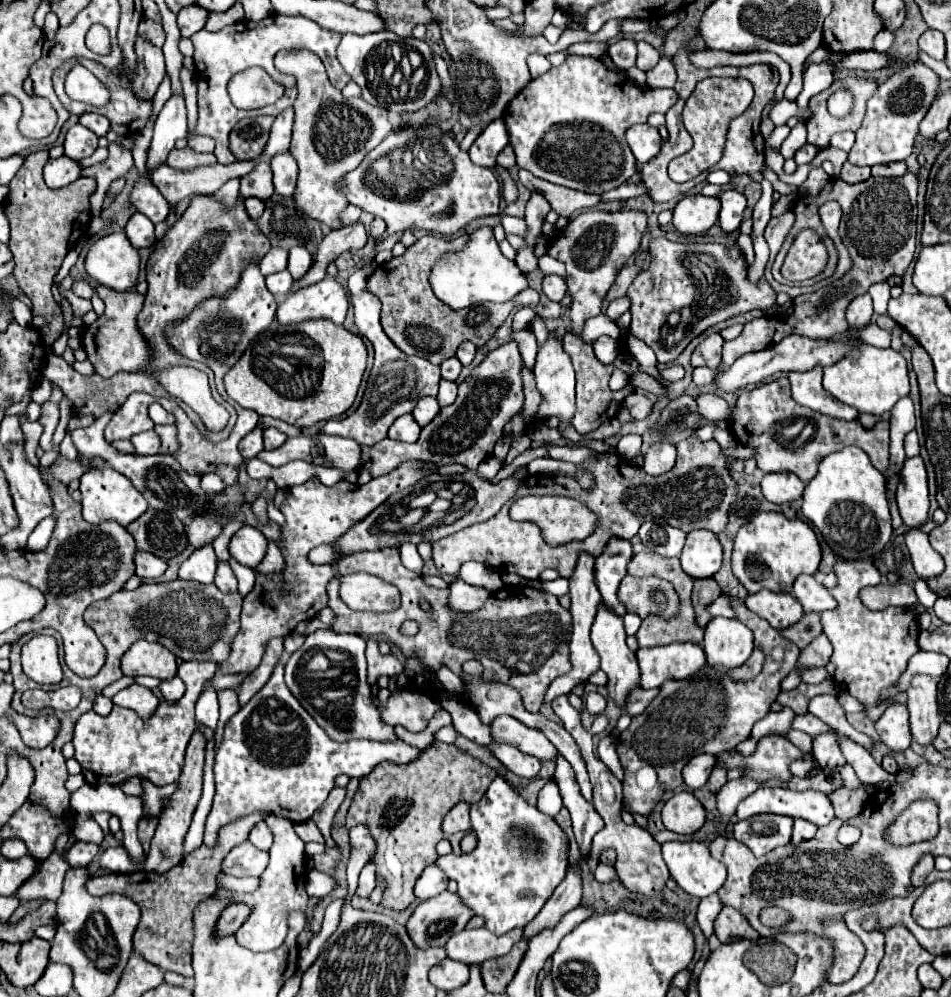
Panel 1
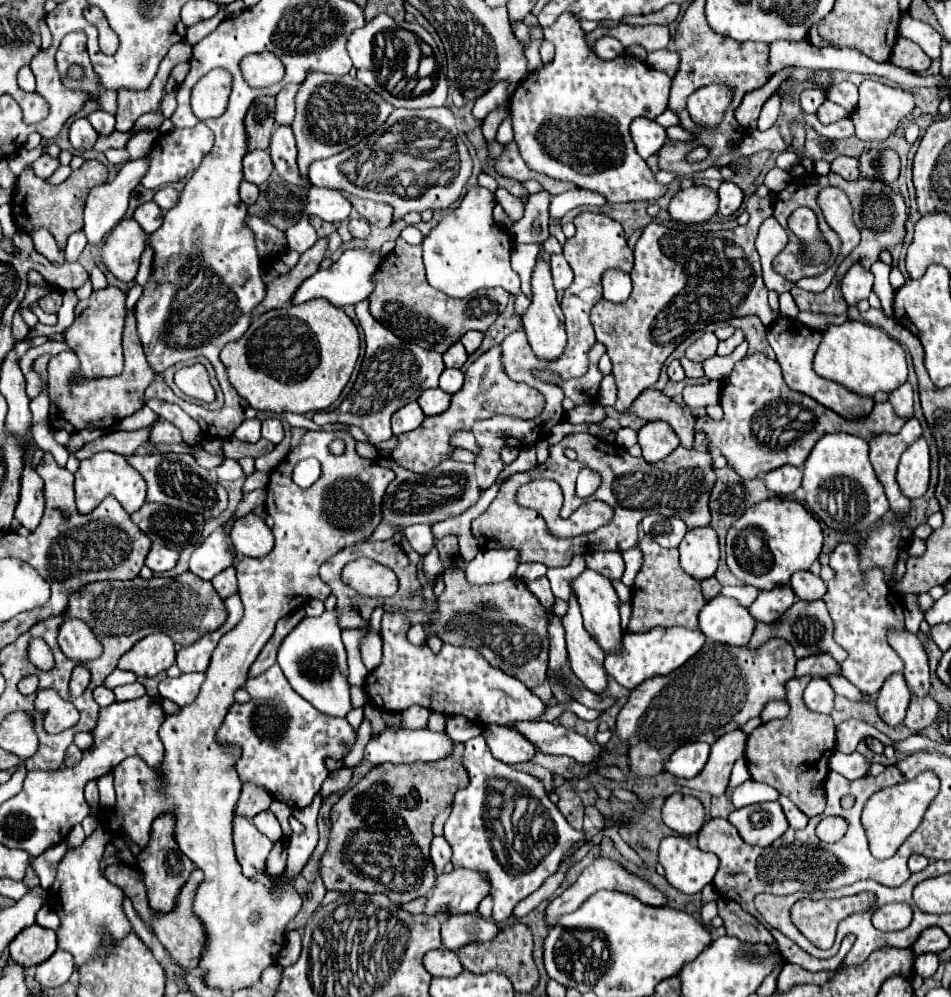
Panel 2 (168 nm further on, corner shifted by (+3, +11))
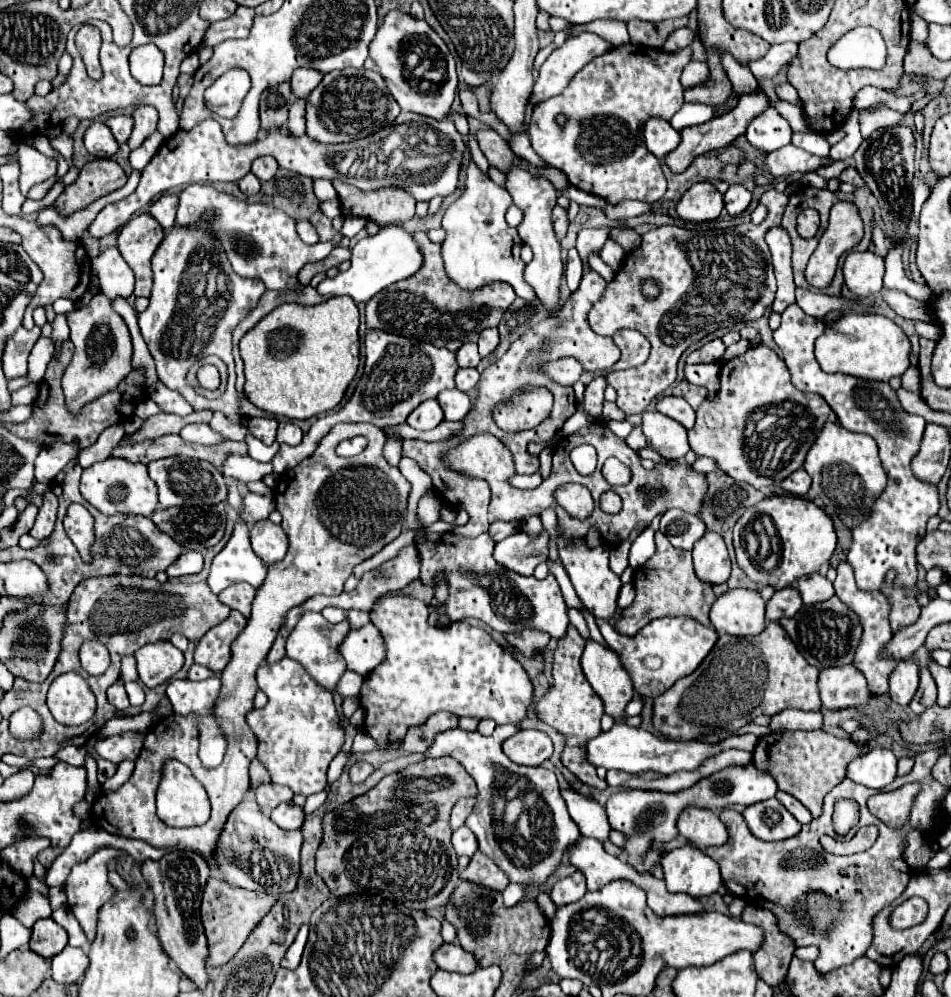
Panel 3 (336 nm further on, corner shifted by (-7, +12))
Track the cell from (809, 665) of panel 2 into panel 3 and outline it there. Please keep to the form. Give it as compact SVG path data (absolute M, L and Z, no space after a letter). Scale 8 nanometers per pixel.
M852 664L820 670L818 688L822 704L830 710L862 708L872 696L864 674Z

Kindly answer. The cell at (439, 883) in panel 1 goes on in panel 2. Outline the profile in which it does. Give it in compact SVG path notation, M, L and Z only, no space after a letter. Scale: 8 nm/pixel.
M434 837L432 849L430 849L430 857L432 857L432 863L434 863L434 867L438 871L444 869L446 863L450 863L450 855L452 855L452 849L450 849L448 841L444 837Z

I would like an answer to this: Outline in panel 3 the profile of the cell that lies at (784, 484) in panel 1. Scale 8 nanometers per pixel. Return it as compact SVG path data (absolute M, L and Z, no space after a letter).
M796 470L782 480L782 488L792 494L770 496L746 510L734 526L734 550L738 566L748 578L762 586L782 590L792 586L798 578L818 572L830 560L836 548L836 530L832 520L806 496L810 490L810 476L806 470Z

